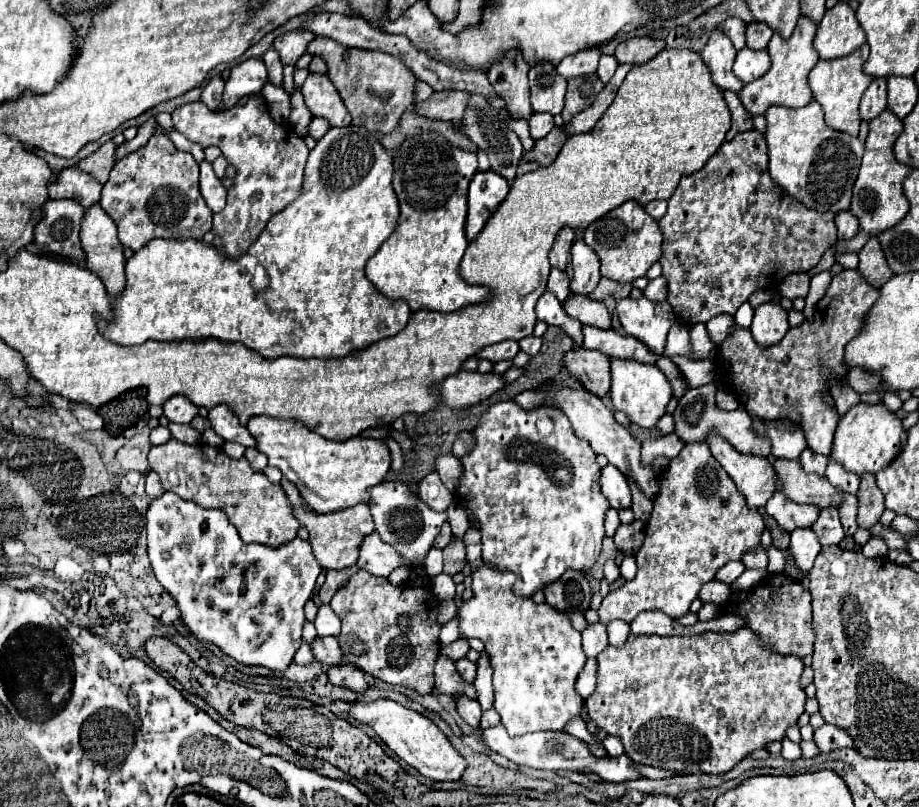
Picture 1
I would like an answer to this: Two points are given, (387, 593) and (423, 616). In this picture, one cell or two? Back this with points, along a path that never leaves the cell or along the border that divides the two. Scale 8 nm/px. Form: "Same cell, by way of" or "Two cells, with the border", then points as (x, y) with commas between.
Same cell, by way of (407, 607)

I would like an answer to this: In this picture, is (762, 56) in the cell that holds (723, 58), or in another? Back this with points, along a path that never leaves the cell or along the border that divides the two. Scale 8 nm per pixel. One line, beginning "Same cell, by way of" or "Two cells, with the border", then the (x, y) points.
Two cells, with the border (738, 51), (732, 69), (735, 76), (744, 85)

